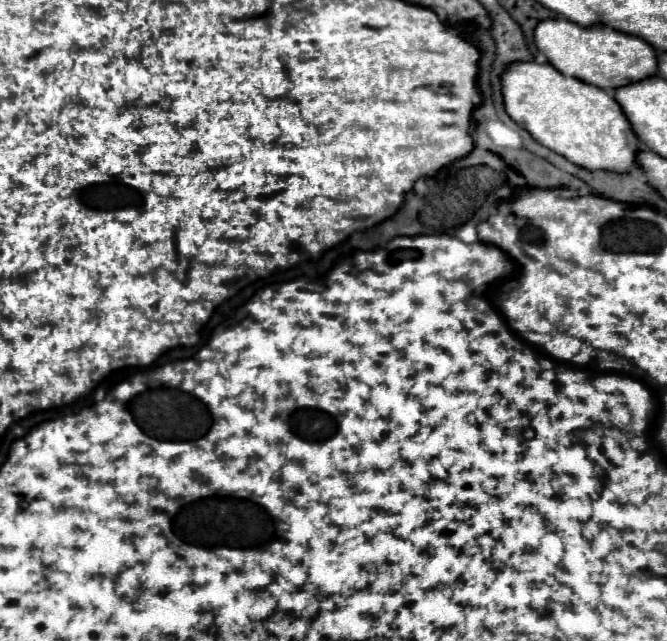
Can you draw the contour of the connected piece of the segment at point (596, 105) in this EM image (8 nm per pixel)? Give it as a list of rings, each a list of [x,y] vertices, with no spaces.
[[[534,60],[508,64],[500,76],[500,88],[502,88],[502,100],[504,100],[506,114],[516,124],[520,124],[524,130],[528,130],[538,144],[554,150],[556,154],[564,156],[576,166],[582,166],[588,170],[626,172],[634,168],[634,152],[638,152],[638,140],[622,108],[618,106],[618,102],[614,100],[610,92],[596,88],[592,84],[586,84],[578,78],[562,76],[562,72],[558,72],[552,64],[538,64]]]

